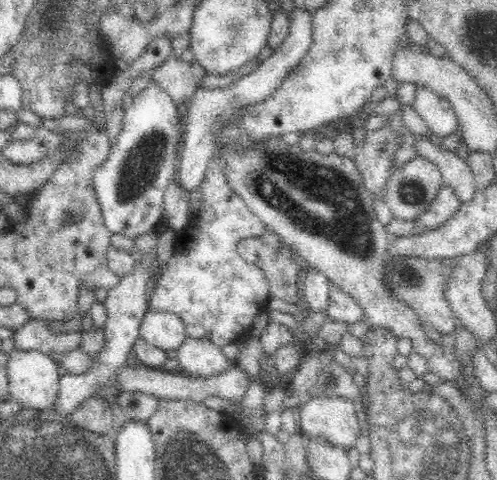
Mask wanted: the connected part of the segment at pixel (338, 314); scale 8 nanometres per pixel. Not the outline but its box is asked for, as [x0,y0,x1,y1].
[326,283,366,325]

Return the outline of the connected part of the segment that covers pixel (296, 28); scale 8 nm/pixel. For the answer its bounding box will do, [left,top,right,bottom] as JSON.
[175,8,313,194]

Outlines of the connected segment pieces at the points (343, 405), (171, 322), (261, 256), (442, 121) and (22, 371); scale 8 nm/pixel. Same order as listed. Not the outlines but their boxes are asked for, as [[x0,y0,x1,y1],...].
[[300,396,361,452],[139,311,187,351],[237,237,300,304],[412,86,458,138],[7,349,59,410]]

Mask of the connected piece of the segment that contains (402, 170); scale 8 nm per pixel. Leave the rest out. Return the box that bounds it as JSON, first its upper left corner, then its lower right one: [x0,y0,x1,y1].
[383,156,442,220]

